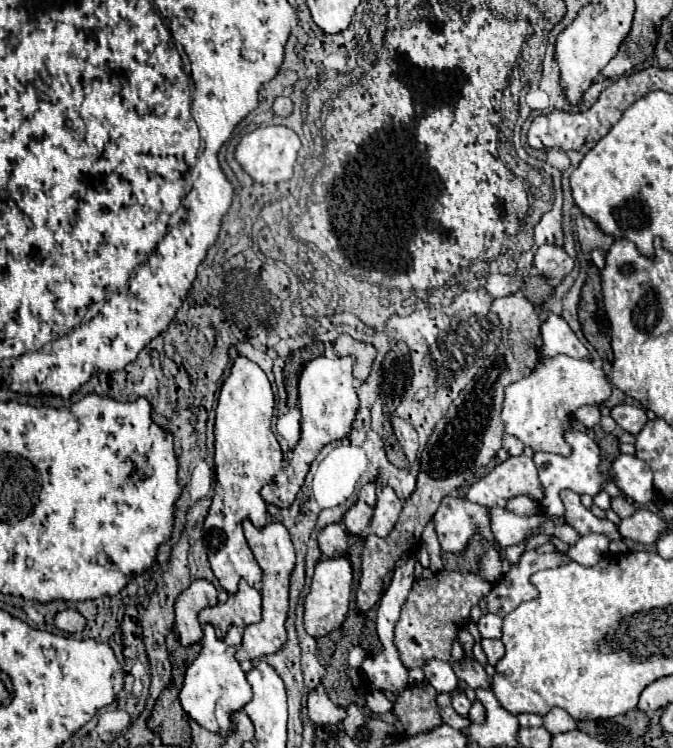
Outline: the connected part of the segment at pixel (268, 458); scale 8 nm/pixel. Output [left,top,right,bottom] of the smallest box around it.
[204,356,284,594]

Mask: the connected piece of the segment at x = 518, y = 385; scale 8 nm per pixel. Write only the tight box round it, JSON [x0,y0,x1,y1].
[502,356,610,456]

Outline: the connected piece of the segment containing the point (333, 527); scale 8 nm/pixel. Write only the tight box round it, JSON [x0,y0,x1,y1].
[318,524,348,558]

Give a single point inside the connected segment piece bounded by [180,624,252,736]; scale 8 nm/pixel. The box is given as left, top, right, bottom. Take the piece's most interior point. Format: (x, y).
(215, 687)

